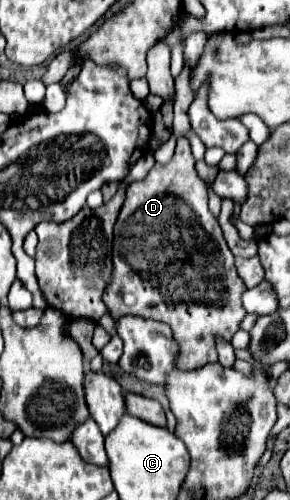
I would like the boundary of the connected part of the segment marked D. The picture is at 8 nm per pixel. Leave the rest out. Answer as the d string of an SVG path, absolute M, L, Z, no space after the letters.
M180 136L174 158L168 164L156 164L144 180L132 182L126 188L126 200L114 226L114 278L112 284L106 286L104 304L110 308L114 320L126 314L134 314L166 322L172 328L176 342L180 344L180 356L176 362L178 368L194 370L218 360L216 338L230 342L238 332L240 322L246 316L244 306L240 304L244 290L246 286L236 272L234 256L222 236L220 224L208 210L206 184L194 168L190 142L186 136Z

